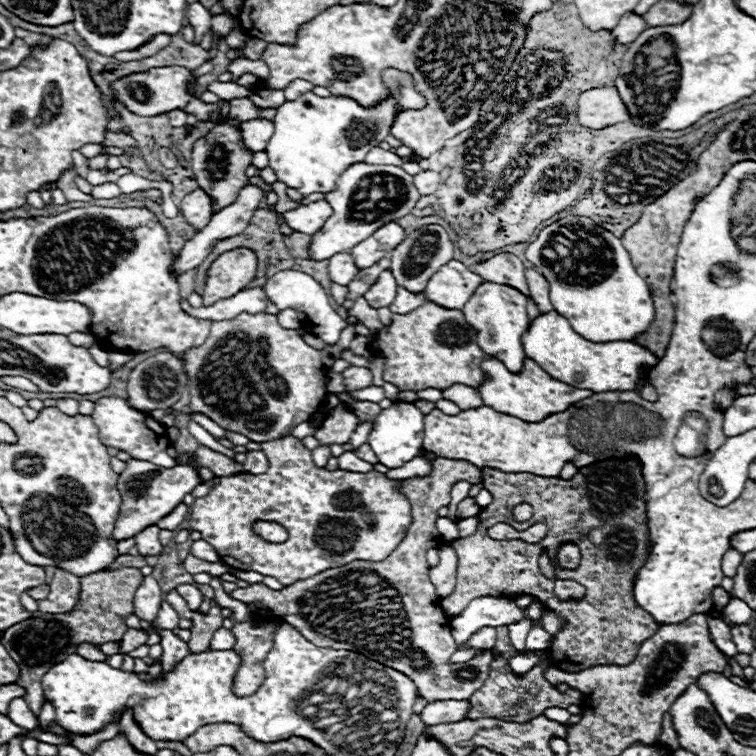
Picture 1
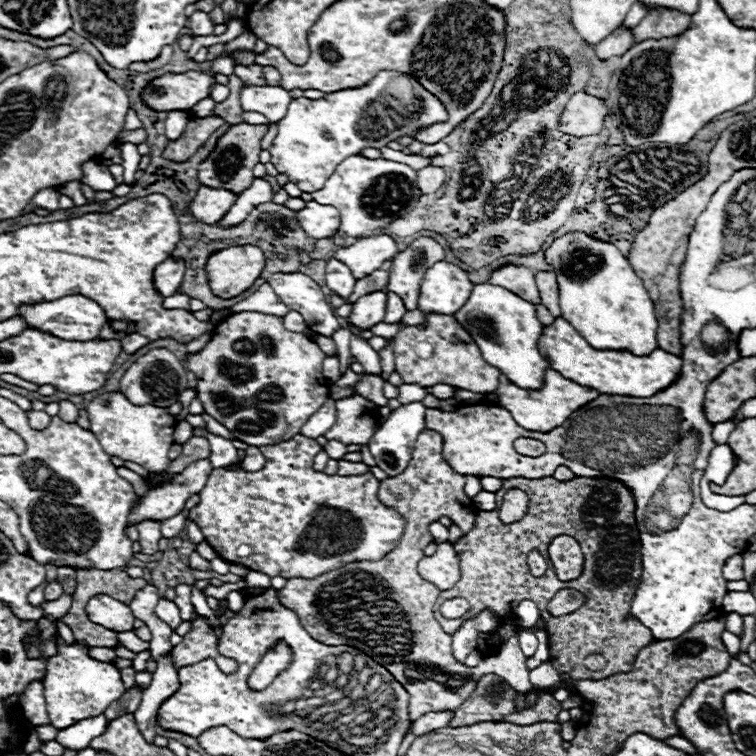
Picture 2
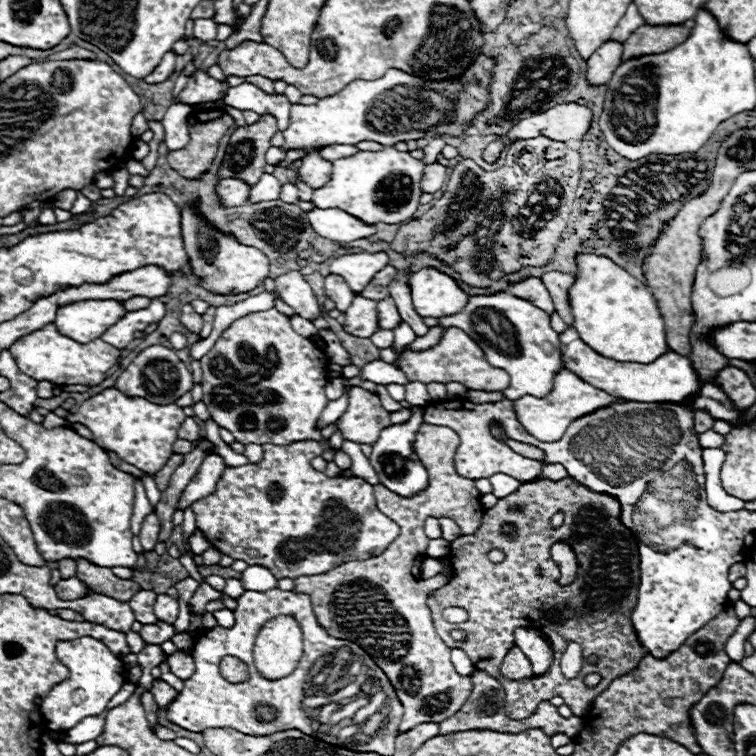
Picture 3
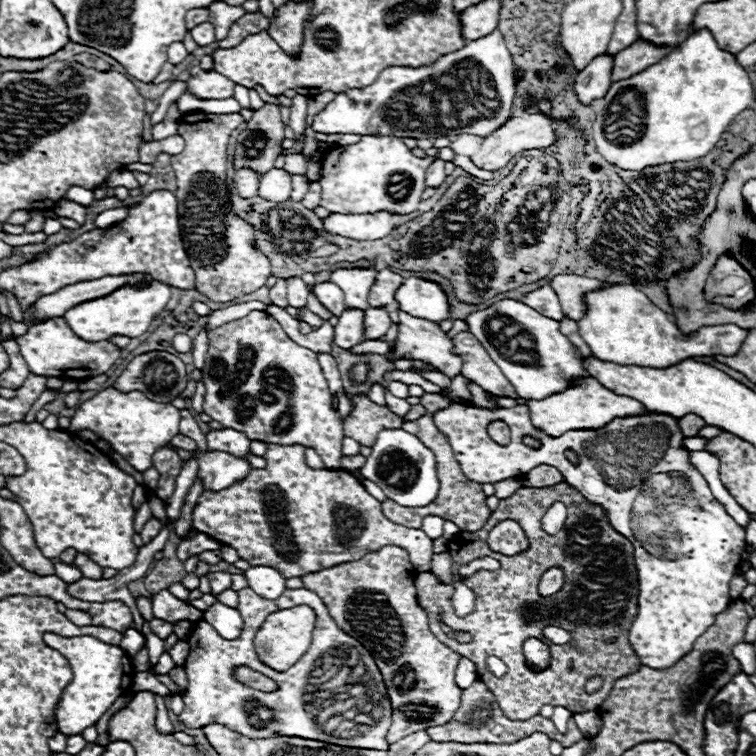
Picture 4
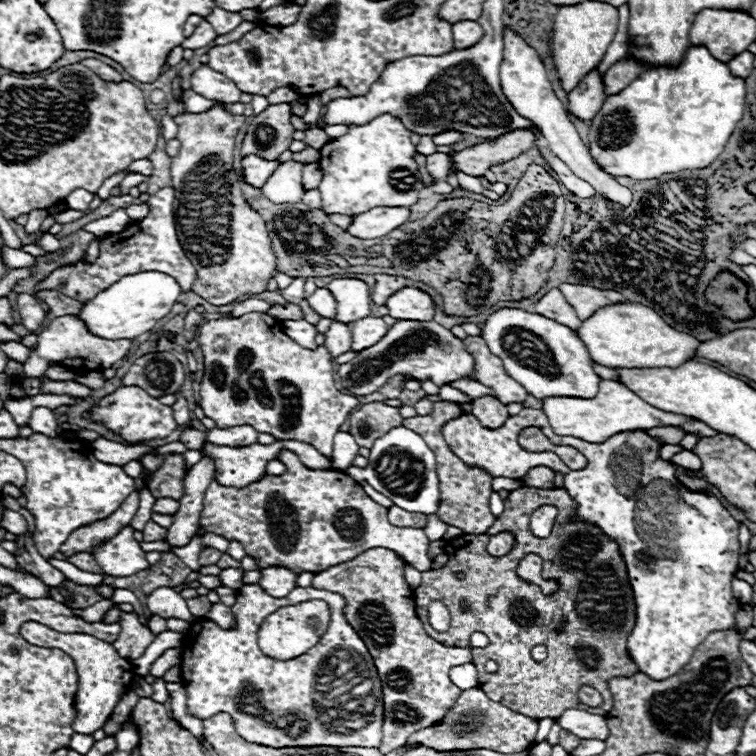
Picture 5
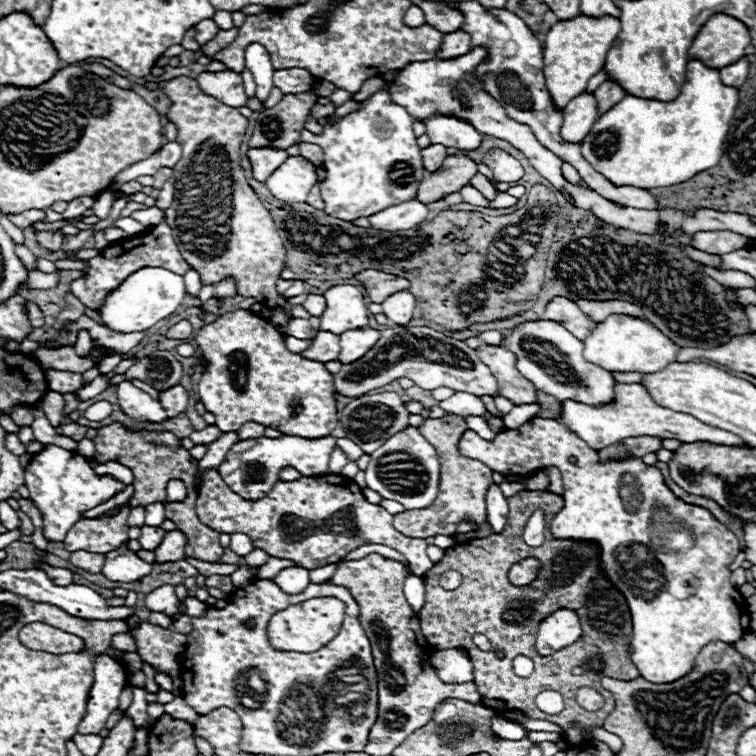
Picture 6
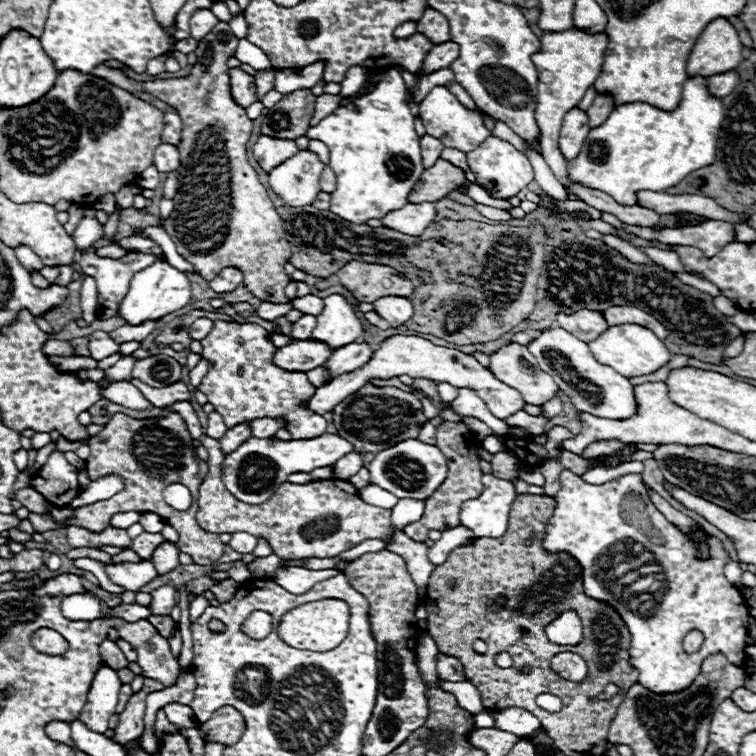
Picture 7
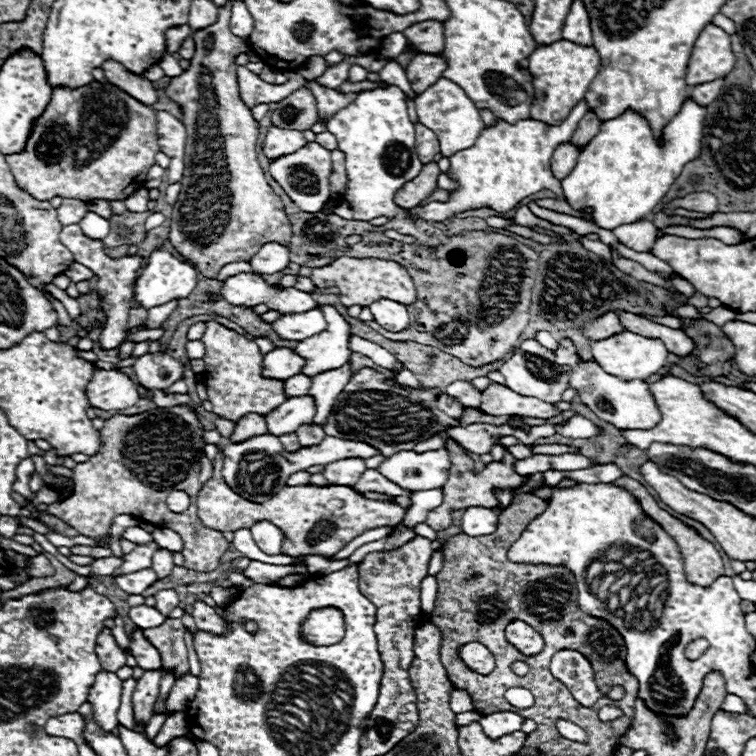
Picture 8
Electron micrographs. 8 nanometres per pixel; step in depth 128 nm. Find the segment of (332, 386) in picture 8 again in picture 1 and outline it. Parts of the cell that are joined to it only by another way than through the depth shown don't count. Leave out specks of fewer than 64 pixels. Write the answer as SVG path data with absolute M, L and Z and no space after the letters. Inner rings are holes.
M398 288L396 298L390 304L390 312L392 314L408 314L408 312L420 308L420 304L424 304L424 294L422 292L420 294L412 294L412 292L404 290L404 288Z

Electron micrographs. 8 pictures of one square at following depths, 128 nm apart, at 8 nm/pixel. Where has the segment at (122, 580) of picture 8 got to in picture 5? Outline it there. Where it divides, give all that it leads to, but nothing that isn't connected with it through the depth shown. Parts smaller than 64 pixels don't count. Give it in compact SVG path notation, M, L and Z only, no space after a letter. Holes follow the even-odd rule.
M126 526L112 540L104 542L100 548L92 552L104 574L124 578L150 566L146 560L146 552L138 546L132 532L134 528Z

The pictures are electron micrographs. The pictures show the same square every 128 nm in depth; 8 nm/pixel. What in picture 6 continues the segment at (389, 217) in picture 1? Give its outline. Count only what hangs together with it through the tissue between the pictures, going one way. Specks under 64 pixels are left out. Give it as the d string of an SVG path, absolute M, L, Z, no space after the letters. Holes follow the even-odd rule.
M396 70L382 74L386 86L362 102L360 110L336 122L326 122L320 136L304 129L300 142L318 144L324 150L326 180L320 184L324 212L340 220L372 216L384 208L414 200L422 180L422 158L412 132L412 116L390 98ZM499 192L494 201L489 201L492 208L508 208L516 205L518 199L507 194Z

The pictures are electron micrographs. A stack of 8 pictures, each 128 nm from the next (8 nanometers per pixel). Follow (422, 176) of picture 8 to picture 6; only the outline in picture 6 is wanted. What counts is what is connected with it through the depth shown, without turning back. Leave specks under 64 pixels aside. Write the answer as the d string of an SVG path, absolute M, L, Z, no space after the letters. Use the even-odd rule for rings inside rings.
M448 156L436 172L423 173L422 182L418 186L418 196L422 204L430 204L442 200L444 196L462 190L470 178L476 174L476 162L468 156Z

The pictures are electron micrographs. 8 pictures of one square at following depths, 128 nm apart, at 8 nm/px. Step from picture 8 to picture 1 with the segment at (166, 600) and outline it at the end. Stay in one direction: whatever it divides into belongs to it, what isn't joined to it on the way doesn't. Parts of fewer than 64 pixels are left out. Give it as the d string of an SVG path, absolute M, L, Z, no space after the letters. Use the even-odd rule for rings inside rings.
M164 600L162 604L160 604L160 610L158 610L158 616L156 616L156 626L160 626L160 628L166 628L166 630L174 630L174 628L178 628L178 614L176 614L176 610Z

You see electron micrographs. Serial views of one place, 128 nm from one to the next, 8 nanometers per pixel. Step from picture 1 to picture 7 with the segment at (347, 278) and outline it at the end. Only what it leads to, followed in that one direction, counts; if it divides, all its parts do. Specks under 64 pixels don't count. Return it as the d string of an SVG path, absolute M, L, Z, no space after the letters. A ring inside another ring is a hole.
M306 294L306 296L302 296L302 298L292 298L290 304L292 304L294 310L300 310L302 314L304 314L304 312L316 312L316 316L318 316L318 314L322 312L322 308L324 308L322 298L314 296L314 294Z

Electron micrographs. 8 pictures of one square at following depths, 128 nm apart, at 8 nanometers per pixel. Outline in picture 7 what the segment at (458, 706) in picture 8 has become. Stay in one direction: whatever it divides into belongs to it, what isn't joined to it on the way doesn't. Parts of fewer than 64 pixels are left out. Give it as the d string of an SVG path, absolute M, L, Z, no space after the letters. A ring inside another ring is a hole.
M462 680L462 682L446 682L444 690L452 692L456 696L458 706L462 710L470 712L470 714L478 714L478 712L484 710L482 700L480 700L480 692L470 682L466 682L466 680Z

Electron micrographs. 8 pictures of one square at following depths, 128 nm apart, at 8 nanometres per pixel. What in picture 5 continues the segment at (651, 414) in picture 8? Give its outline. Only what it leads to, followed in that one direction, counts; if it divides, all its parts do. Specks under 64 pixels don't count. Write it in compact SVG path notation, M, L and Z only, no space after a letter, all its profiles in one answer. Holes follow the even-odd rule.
M502 308L488 316L482 326L482 338L490 350L502 358L506 372L536 398L594 398L600 390L602 378L594 372L586 346L564 324L518 308Z

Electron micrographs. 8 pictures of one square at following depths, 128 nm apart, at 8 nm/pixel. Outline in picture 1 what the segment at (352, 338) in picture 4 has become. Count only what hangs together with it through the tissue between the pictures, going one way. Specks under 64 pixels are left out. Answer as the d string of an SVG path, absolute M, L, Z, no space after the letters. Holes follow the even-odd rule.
M384 270L384 272L380 274L380 280L364 294L364 300L366 300L372 308L378 310L378 308L384 308L384 306L390 306L390 304L392 304L394 296L396 296L396 290L398 290L398 286L396 286L390 270Z

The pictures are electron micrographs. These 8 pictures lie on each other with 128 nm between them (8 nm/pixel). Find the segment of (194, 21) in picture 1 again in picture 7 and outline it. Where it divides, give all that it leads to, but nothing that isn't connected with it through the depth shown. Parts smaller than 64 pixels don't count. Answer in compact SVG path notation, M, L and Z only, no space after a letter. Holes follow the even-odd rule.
M200 8L192 14L190 18L190 36L200 40L204 38L214 26L218 24L218 18L208 10L208 8Z

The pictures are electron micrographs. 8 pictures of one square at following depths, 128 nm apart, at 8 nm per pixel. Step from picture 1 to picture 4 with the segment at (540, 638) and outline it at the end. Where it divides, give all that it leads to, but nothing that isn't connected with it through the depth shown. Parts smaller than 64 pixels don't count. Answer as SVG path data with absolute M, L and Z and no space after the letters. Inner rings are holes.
M534 638L526 640L524 642L524 652L526 652L524 656L526 656L526 660L532 668L536 668L536 670L546 668L546 664L550 660L550 652L548 652L548 646L544 642L534 640Z

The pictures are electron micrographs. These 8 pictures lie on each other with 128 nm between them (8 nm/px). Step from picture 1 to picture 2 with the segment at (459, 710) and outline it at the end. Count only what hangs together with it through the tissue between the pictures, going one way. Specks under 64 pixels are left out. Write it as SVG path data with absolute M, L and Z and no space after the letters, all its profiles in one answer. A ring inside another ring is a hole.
M428 712L424 714L420 720L416 720L410 728L410 732L414 736L424 736L424 732L432 732L438 728L446 728L448 720L452 718L454 712Z

